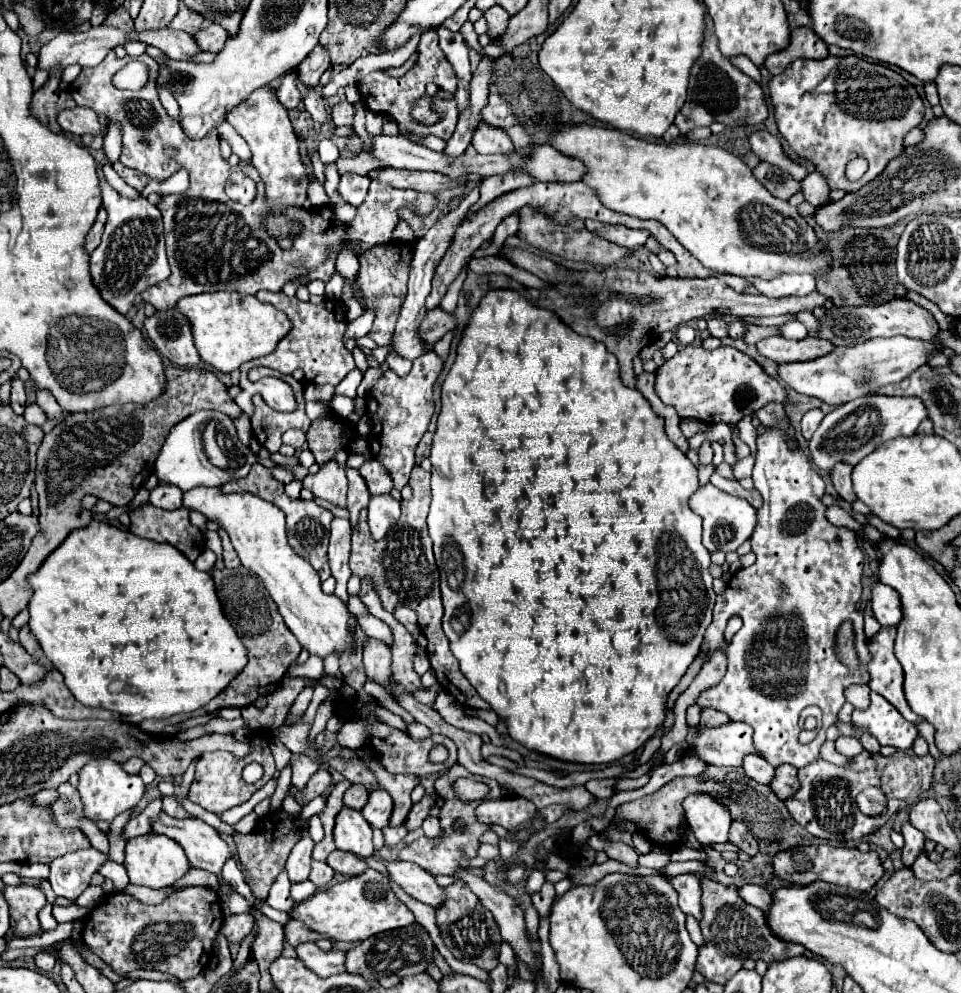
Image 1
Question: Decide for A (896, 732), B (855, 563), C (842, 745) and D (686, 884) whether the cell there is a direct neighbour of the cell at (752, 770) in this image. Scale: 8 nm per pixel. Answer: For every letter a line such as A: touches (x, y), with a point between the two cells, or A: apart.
A: apart
B: touches (766, 760)
C: apart
D: apart

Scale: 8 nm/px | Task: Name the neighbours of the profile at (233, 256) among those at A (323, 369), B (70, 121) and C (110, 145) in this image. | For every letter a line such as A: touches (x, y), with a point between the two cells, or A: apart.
A: touches (267, 290)
B: touches (95, 112)
C: touches (121, 136)

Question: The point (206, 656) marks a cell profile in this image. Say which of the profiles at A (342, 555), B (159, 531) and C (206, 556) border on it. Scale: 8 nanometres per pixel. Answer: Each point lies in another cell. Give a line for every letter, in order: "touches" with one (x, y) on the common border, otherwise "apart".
A: apart
B: touches (161, 542)
C: touches (200, 569)

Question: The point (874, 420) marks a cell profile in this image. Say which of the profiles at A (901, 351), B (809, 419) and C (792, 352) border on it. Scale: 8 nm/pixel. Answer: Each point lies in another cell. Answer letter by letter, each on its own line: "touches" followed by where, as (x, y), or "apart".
A: touches (854, 399)
B: touches (816, 428)
C: apart

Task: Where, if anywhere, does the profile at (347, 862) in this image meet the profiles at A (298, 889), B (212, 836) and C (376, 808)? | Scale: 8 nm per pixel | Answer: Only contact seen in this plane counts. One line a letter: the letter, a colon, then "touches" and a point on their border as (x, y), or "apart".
A: apart
B: apart
C: apart

